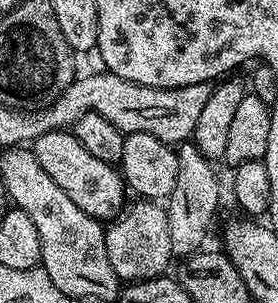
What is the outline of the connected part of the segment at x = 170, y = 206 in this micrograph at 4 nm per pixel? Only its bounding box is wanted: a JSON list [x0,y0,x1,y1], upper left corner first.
[165,142,219,257]

